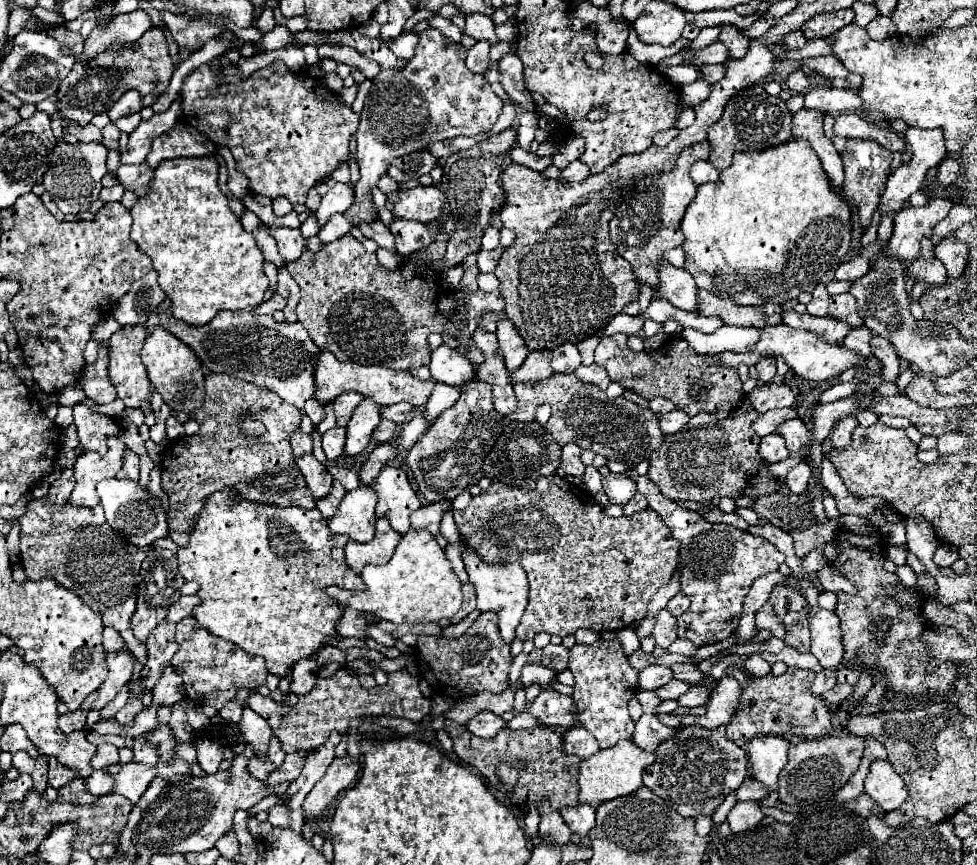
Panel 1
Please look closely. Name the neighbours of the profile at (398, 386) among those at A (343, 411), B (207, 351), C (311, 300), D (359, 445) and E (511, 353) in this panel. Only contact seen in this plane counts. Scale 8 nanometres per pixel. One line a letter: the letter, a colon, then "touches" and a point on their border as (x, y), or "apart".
A: touches (350, 391)
B: touches (314, 374)
C: touches (382, 365)
D: touches (373, 400)
E: apart

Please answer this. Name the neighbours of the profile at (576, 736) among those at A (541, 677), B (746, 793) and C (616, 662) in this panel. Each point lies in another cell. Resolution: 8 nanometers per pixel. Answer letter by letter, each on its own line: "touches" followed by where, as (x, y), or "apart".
A: apart
B: apart
C: touches (590, 733)

